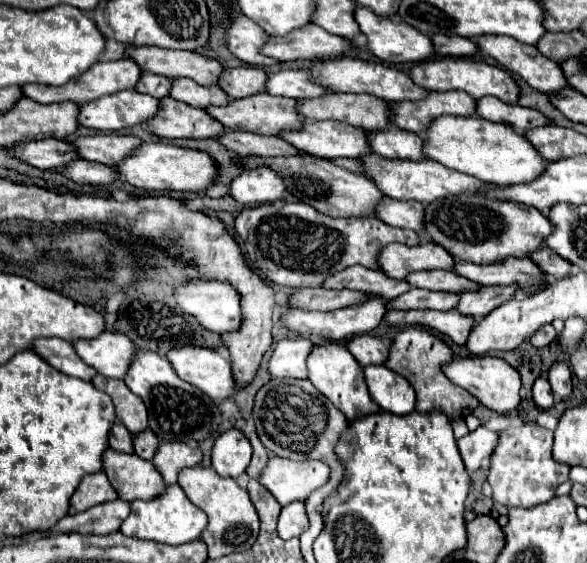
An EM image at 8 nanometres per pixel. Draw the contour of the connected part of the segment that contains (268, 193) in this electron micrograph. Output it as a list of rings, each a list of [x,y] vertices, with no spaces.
[[[258,166],[244,170],[232,184],[230,184],[230,196],[246,206],[266,204],[280,200],[286,192],[284,178],[272,170],[270,166]]]

